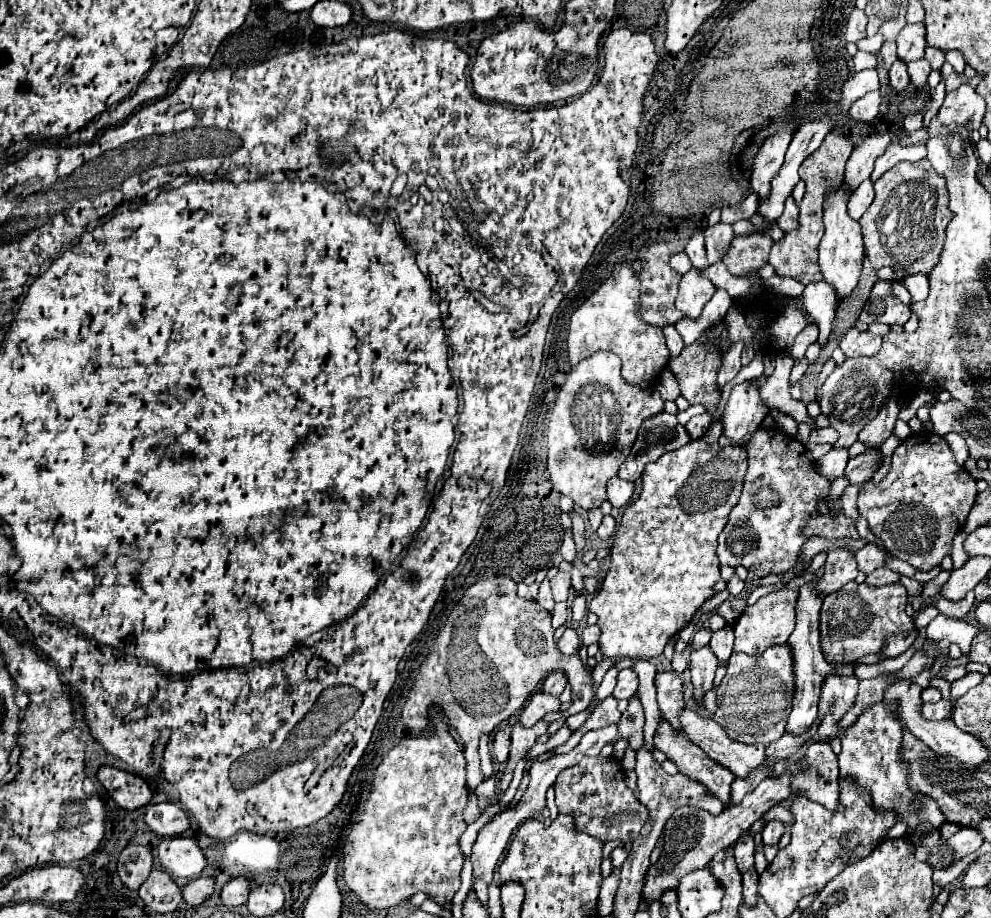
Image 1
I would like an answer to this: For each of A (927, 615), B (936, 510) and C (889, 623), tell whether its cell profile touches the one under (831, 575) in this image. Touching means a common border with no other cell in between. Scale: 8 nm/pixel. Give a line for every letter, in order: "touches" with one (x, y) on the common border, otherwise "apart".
A: apart
B: apart
C: touches (838, 589)

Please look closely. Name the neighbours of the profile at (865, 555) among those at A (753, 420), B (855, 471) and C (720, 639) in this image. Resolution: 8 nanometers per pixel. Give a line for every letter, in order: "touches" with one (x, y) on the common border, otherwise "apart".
A: apart
B: apart
C: apart

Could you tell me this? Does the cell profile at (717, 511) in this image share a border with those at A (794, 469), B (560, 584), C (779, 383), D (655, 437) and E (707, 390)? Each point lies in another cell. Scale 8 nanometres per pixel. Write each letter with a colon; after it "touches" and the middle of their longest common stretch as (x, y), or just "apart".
A: touches (733, 507)
B: apart
C: apart
D: touches (662, 455)
E: apart

